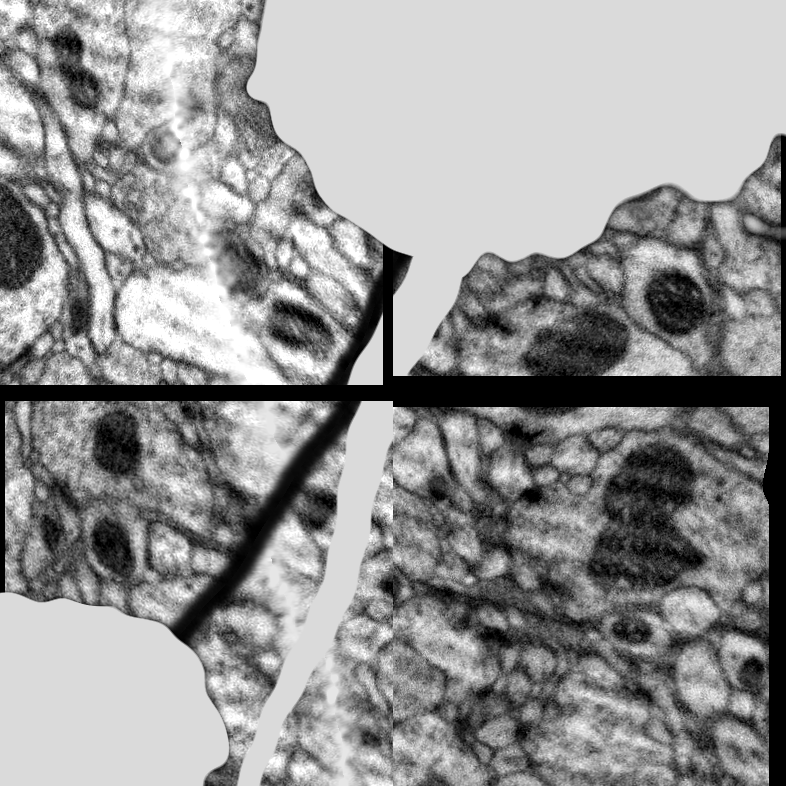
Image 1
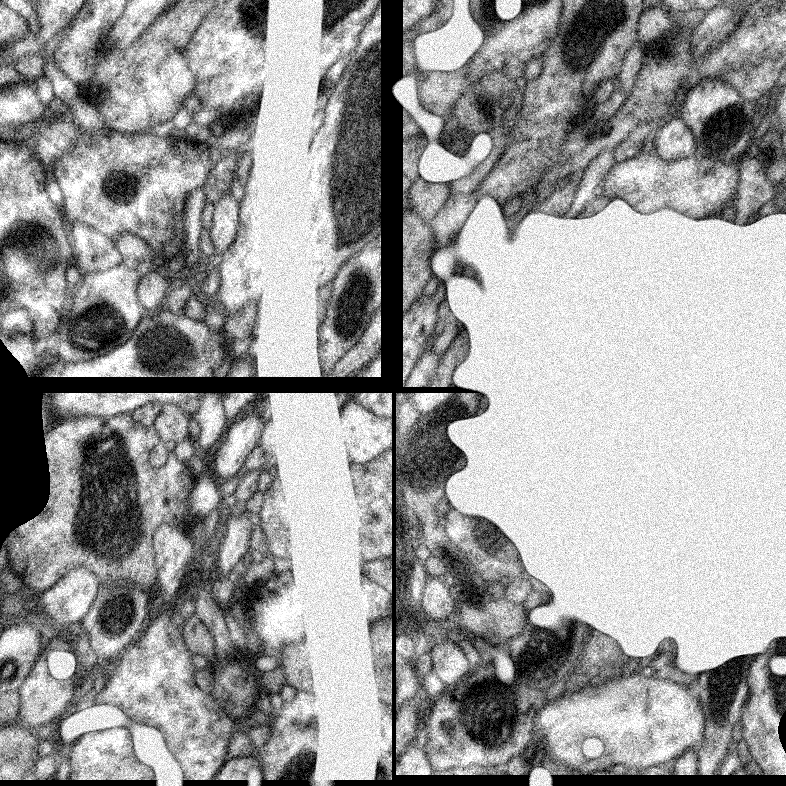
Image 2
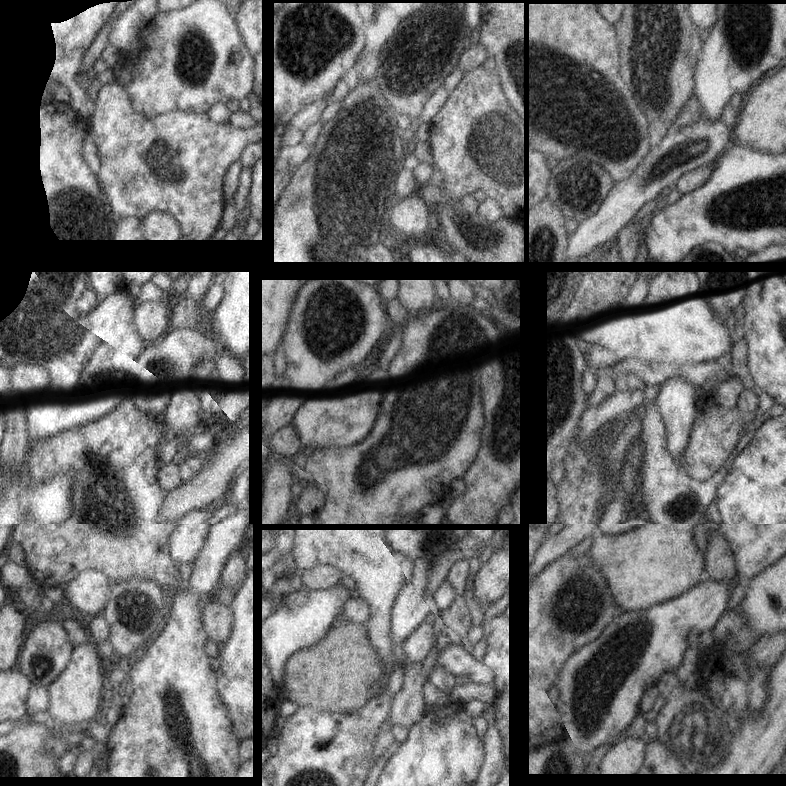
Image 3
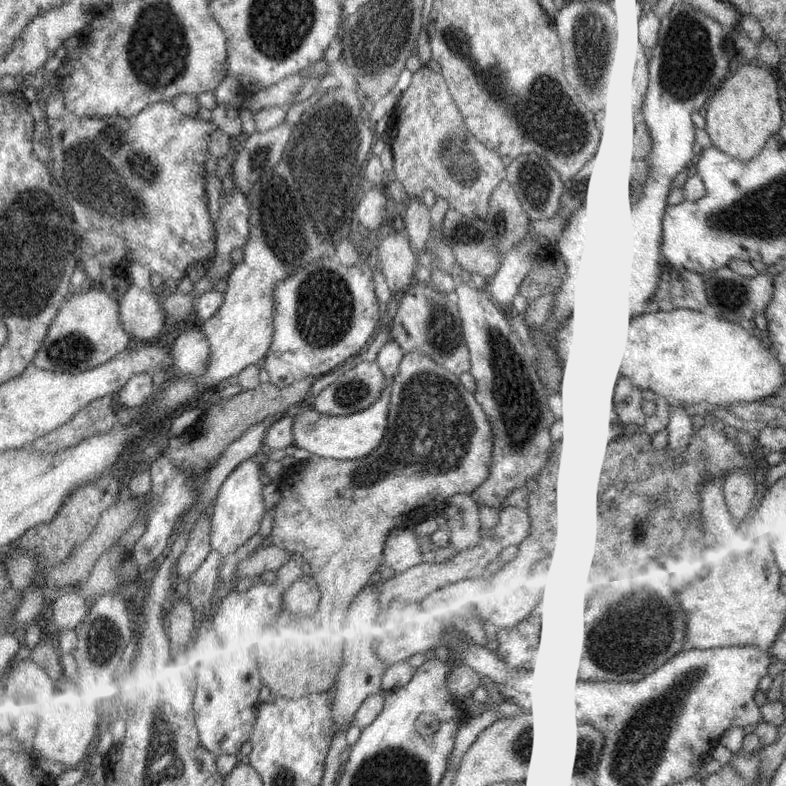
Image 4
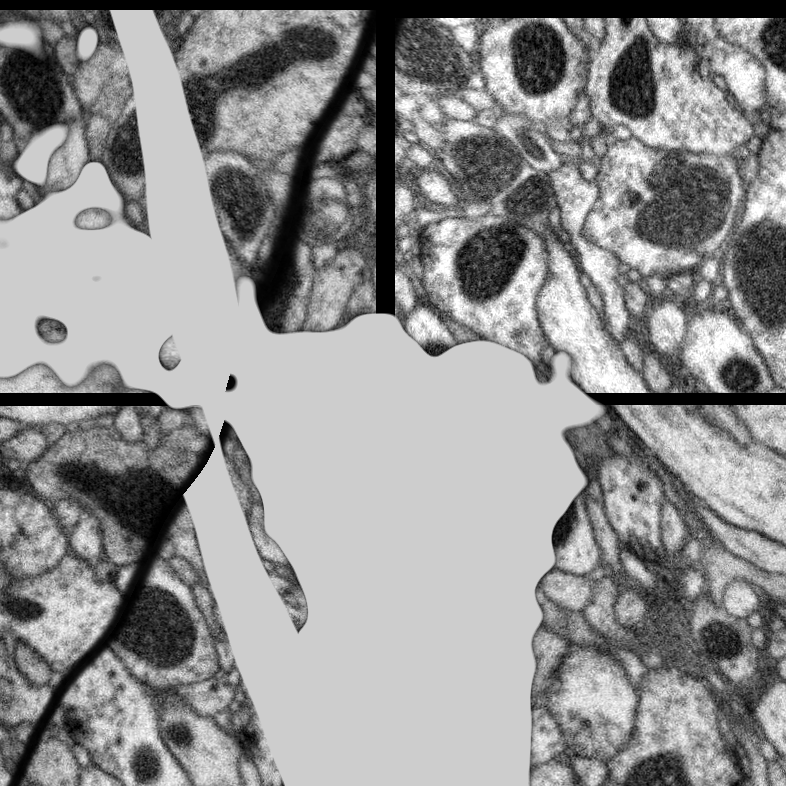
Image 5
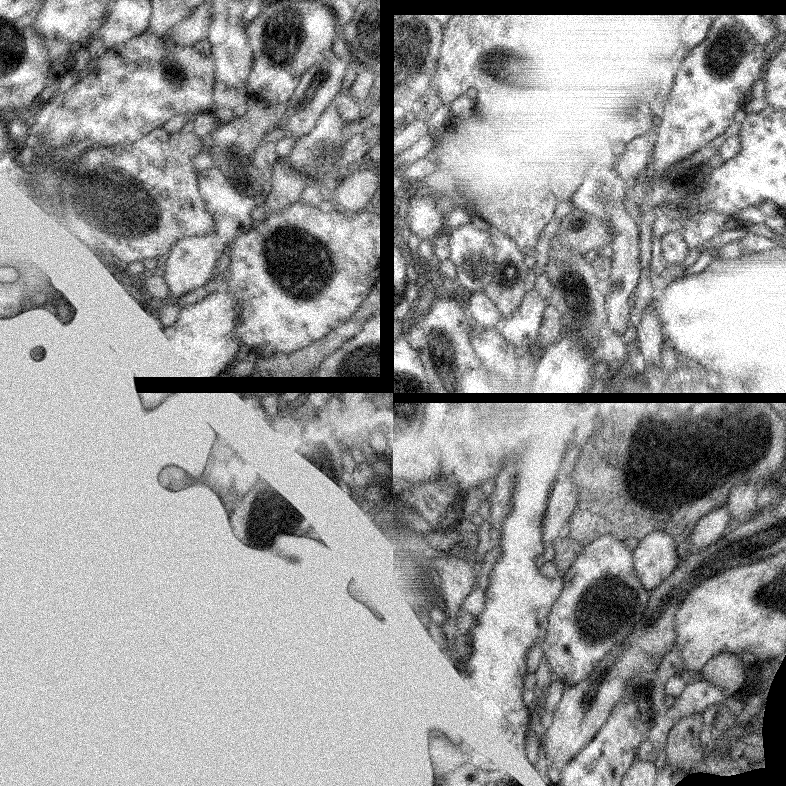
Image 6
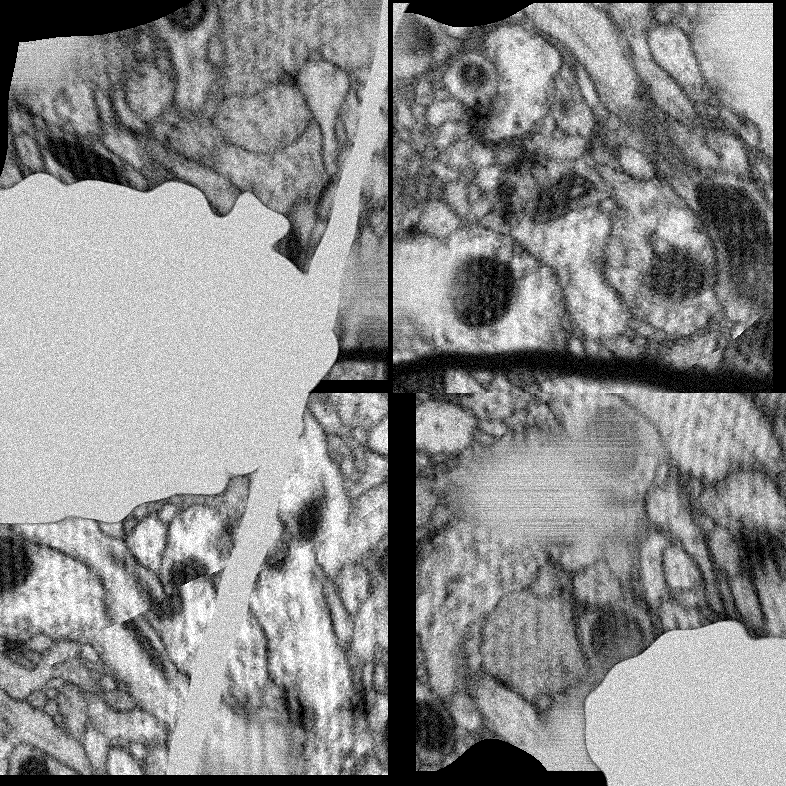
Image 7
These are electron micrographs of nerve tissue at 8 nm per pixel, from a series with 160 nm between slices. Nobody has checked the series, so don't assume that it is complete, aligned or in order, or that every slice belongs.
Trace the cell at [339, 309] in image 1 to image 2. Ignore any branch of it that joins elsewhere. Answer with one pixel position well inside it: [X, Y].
[450, 661]

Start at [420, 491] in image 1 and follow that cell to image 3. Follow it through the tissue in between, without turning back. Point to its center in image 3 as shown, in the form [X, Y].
[323, 422]

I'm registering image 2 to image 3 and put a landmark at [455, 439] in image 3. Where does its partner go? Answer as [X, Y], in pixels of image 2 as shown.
[530, 28]

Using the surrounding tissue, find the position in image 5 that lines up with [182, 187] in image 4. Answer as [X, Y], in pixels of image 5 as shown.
[617, 195]

